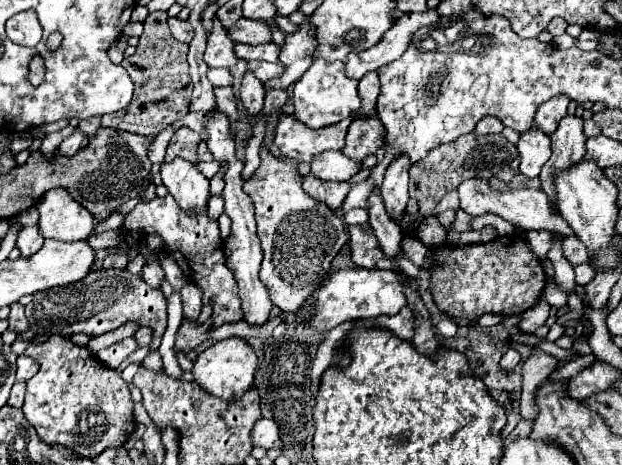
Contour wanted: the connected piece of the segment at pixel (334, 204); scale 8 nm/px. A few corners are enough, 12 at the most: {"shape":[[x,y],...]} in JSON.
{"shape":[[304,176],[302,190],[330,210],[340,208],[348,182]]}

